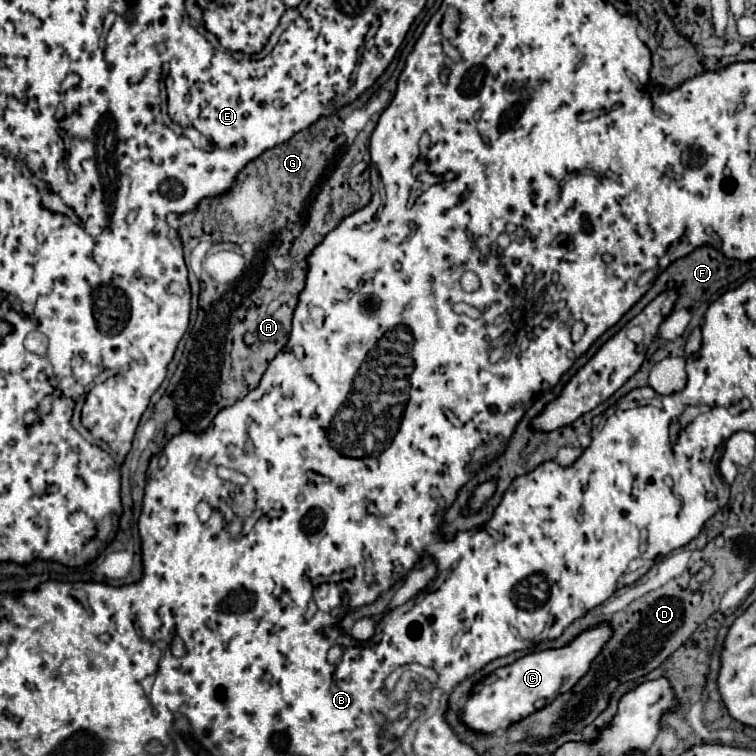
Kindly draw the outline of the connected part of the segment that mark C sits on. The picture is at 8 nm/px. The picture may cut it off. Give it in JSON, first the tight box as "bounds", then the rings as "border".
{"bounds":[461,623,613,733],"border":[[[599,623],[595,627],[579,633],[571,643],[559,649],[545,649],[529,653],[515,663],[497,669],[493,683],[481,683],[469,695],[461,719],[475,731],[495,733],[497,729],[507,729],[509,725],[521,721],[523,717],[549,705],[557,695],[573,689],[573,685],[589,671],[591,661],[609,643],[613,629],[609,623]]]}

